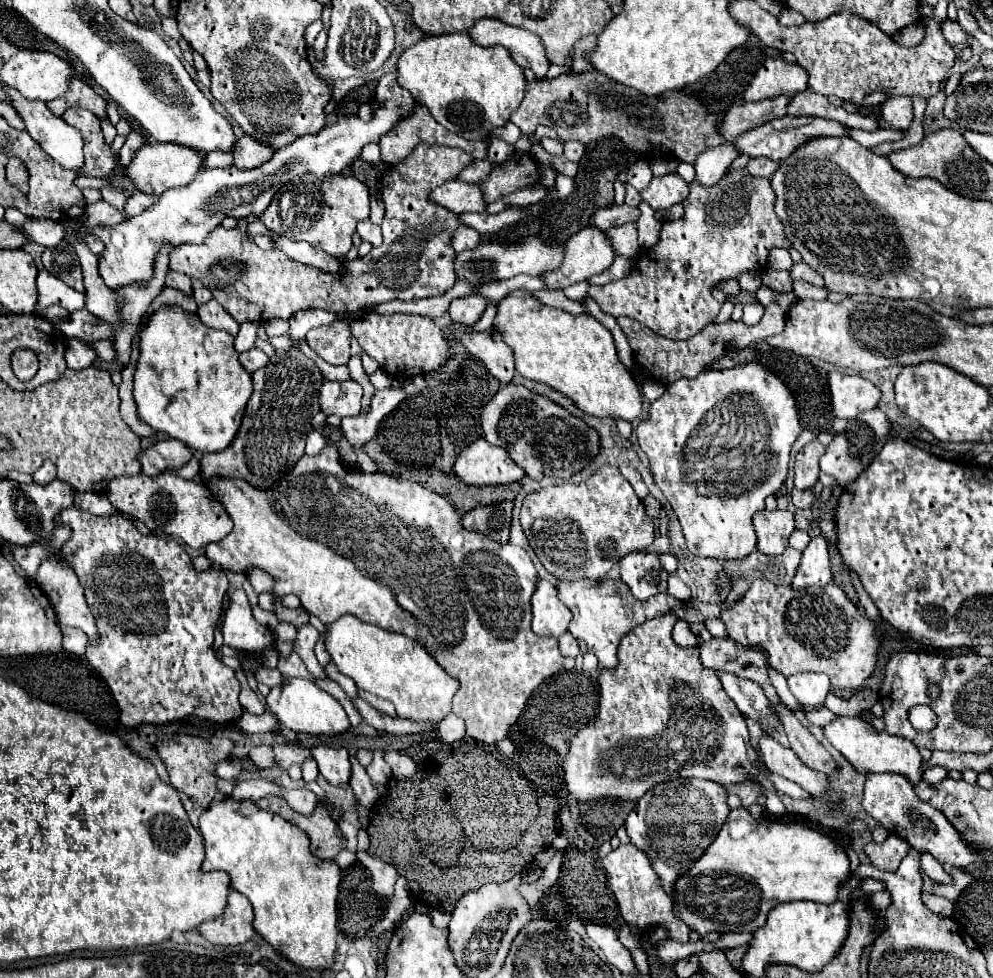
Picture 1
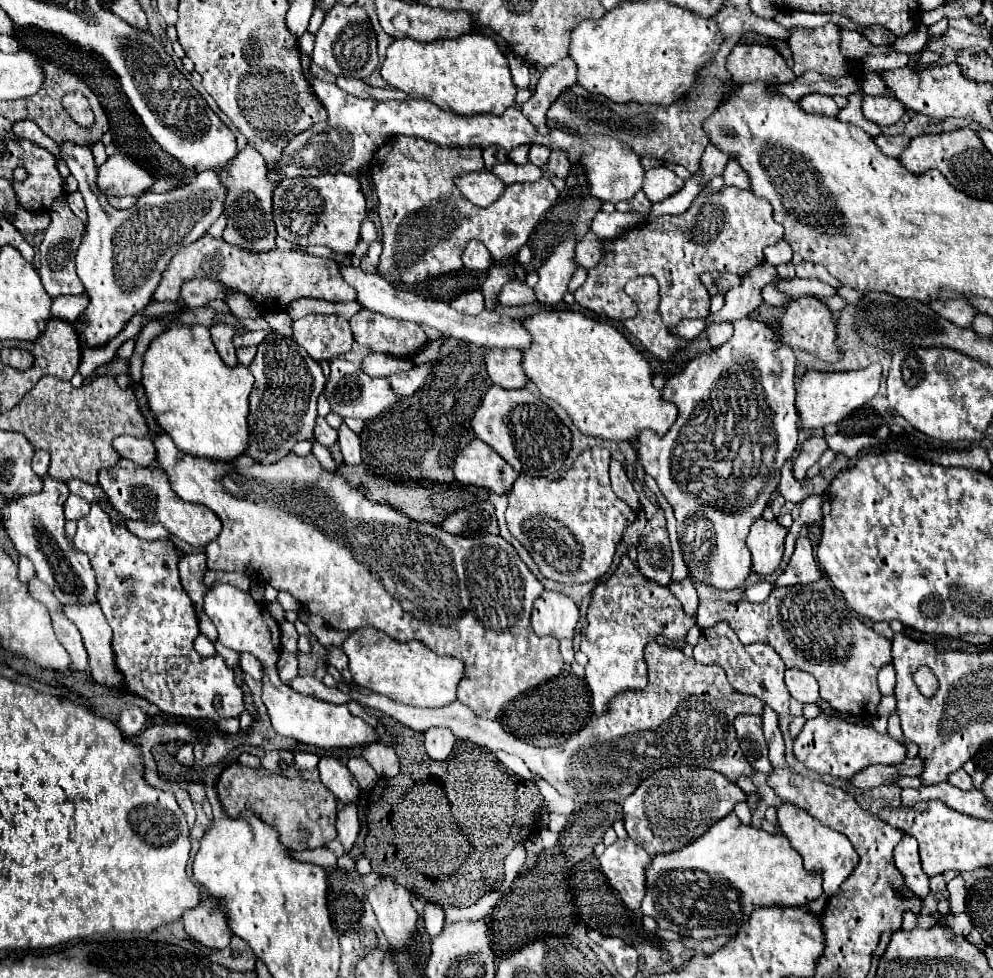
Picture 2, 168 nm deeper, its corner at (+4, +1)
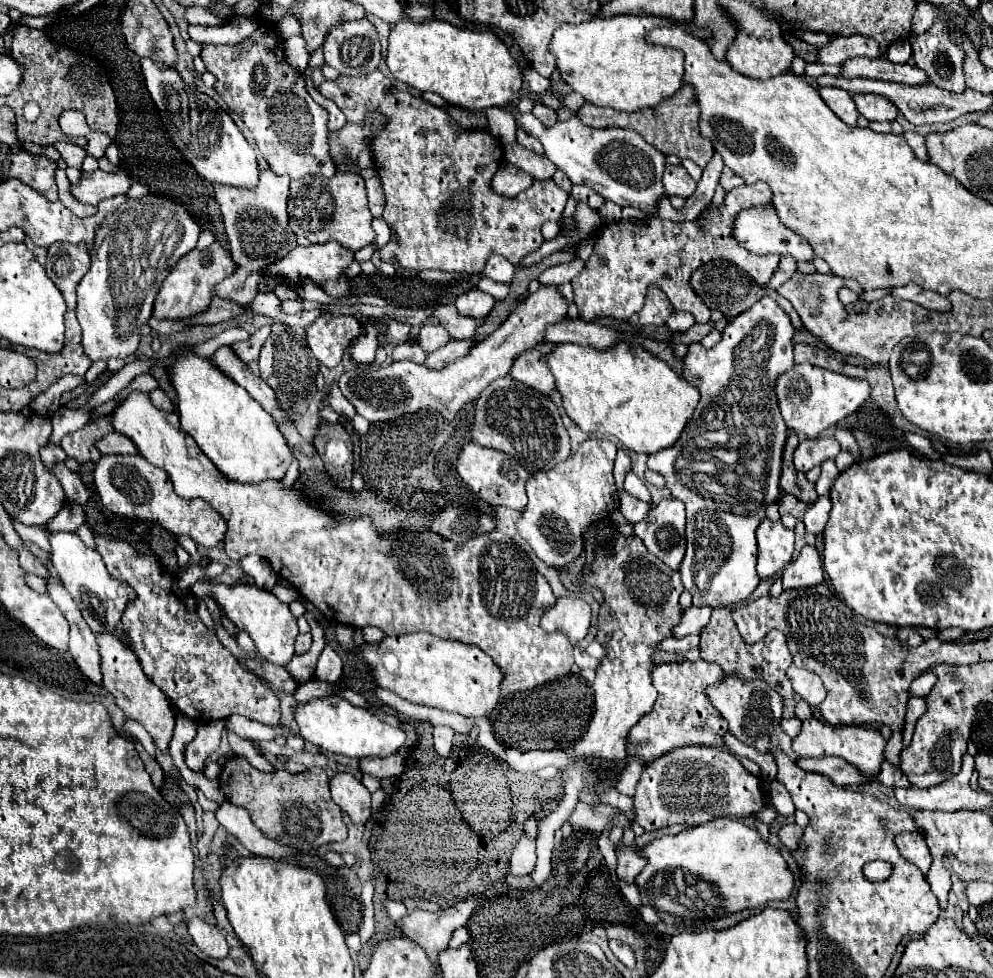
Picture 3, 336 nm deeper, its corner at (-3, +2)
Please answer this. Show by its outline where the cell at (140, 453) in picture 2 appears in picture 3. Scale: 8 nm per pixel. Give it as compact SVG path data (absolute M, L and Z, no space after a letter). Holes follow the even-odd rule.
M110 433L108 437L102 437L96 441L96 449L102 455L110 455L110 453L136 453L136 445L132 445L132 441L128 441L128 437L120 437L120 433Z

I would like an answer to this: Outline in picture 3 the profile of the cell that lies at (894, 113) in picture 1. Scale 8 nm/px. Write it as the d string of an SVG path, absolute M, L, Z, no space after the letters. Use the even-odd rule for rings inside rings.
M854 93L852 95L858 111L868 119L868 121L894 121L898 115L896 105L888 101L882 95L874 93Z

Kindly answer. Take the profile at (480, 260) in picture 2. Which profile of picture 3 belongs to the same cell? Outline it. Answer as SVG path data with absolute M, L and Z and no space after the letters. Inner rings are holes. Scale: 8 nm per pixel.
M492 255L484 267L484 275L492 277L498 283L510 283L514 277L514 265L508 263L504 257L500 255Z

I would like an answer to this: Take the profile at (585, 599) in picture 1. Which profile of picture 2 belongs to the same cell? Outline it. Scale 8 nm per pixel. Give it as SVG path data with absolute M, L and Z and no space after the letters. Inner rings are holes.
M623 556L615 572L615 592L609 584L597 584L591 590L591 602L583 624L583 636L589 644L581 646L581 652L589 658L585 666L585 680L593 692L591 704L595 714L603 714L607 702L621 690L639 690L645 686L647 666L643 648L651 638L665 636L673 642L683 640L695 622L697 616L687 614L679 598L673 596L669 588L645 580L629 556Z

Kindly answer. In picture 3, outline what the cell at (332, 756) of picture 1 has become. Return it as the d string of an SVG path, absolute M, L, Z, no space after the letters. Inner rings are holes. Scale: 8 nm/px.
M336 773L330 779L334 803L352 819L352 823L366 825L372 817L370 793L352 773Z

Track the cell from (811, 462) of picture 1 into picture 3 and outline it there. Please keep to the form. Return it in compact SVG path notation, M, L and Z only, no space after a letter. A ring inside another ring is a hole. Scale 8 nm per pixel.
M822 437L812 441L800 441L794 451L794 465L798 471L806 473L826 459L834 459L840 453L840 443L834 437Z

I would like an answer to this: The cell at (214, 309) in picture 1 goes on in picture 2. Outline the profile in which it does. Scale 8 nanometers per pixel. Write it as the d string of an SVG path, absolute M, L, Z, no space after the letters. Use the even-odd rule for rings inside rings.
M215 318L211 322L209 330L211 330L213 344L215 344L219 356L223 358L223 362L229 364L229 366L235 366L237 364L237 356L235 356L235 346L233 346L233 340L231 340L233 334L235 334L233 328L229 324L225 324L225 322L221 322L221 320Z

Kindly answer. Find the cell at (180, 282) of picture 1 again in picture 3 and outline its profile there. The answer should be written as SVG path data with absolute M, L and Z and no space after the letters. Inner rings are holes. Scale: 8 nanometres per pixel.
M270 169L260 173L260 185L252 191L216 185L216 201L222 209L230 255L236 261L236 271L216 285L216 297L232 299L238 305L252 303L254 295L258 293L256 285L264 273L264 267L280 261L286 253L298 247L298 239L288 227L288 187L290 177L278 177Z

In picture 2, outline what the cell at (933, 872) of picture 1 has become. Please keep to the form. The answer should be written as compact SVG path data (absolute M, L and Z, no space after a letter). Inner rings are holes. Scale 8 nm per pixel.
M961 875L955 876L951 882L947 883L947 890L949 891L949 904L951 904L951 916L957 916L961 912L965 912L965 896L967 896L967 890L965 890L965 882Z

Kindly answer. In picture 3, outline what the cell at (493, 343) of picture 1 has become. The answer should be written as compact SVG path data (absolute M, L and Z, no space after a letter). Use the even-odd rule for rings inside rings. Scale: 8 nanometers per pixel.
M530 349L528 353L522 353L514 361L510 377L524 385L530 385L532 389L536 389L544 395L550 395L556 389L556 379L548 371L544 355L538 349Z

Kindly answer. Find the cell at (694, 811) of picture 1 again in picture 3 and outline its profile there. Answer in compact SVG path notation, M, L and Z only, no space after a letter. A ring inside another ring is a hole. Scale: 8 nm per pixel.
M684 745L654 759L646 765L634 795L636 823L646 831L678 823L702 825L724 815L746 817L760 813L764 803L760 777L748 773L732 753L706 745Z

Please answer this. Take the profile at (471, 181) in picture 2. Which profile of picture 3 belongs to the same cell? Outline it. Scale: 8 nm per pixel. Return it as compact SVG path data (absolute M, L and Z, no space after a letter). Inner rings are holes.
M506 163L496 171L496 175L492 179L492 189L500 195L514 197L520 191L528 189L532 183L534 183L534 177L530 173L514 167L512 163Z

